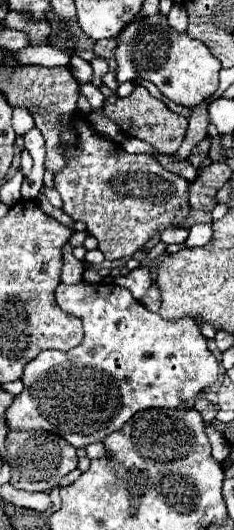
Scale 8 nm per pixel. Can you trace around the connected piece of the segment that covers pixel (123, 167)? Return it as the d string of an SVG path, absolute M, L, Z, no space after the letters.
M74 114L70 128L62 132L62 144L68 146L68 164L54 176L56 190L62 196L64 212L72 220L86 224L98 240L106 260L132 258L142 250L162 226L182 226L190 216L190 182L164 170L150 154L128 154L122 146L96 134L82 116Z

